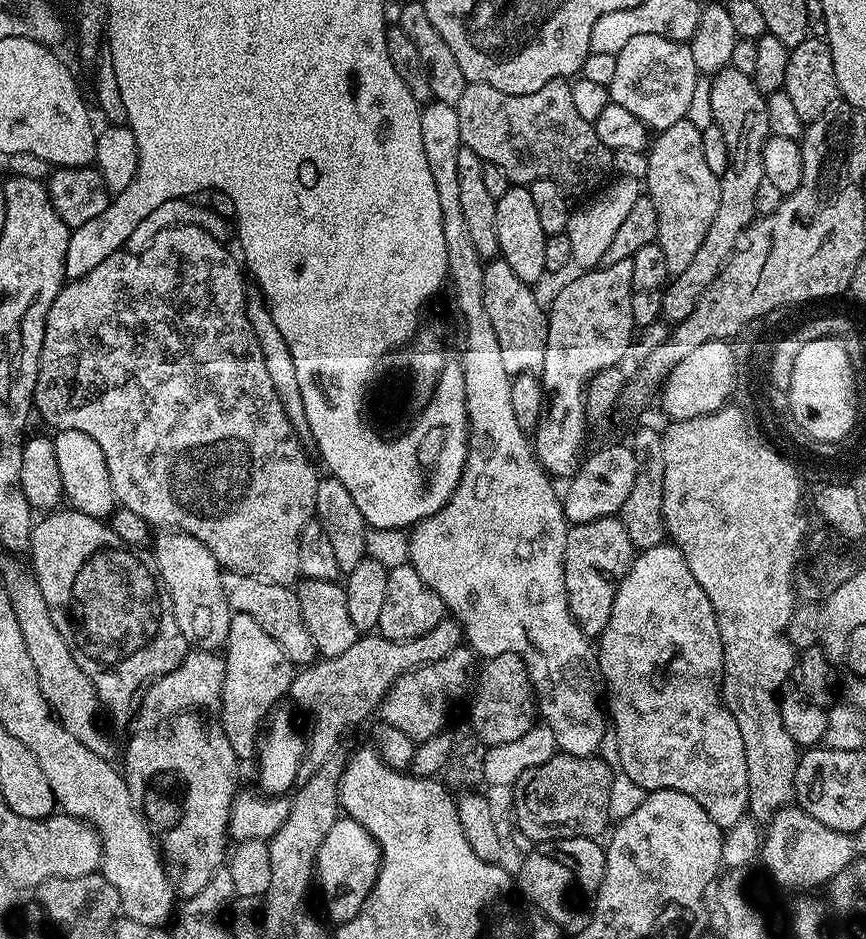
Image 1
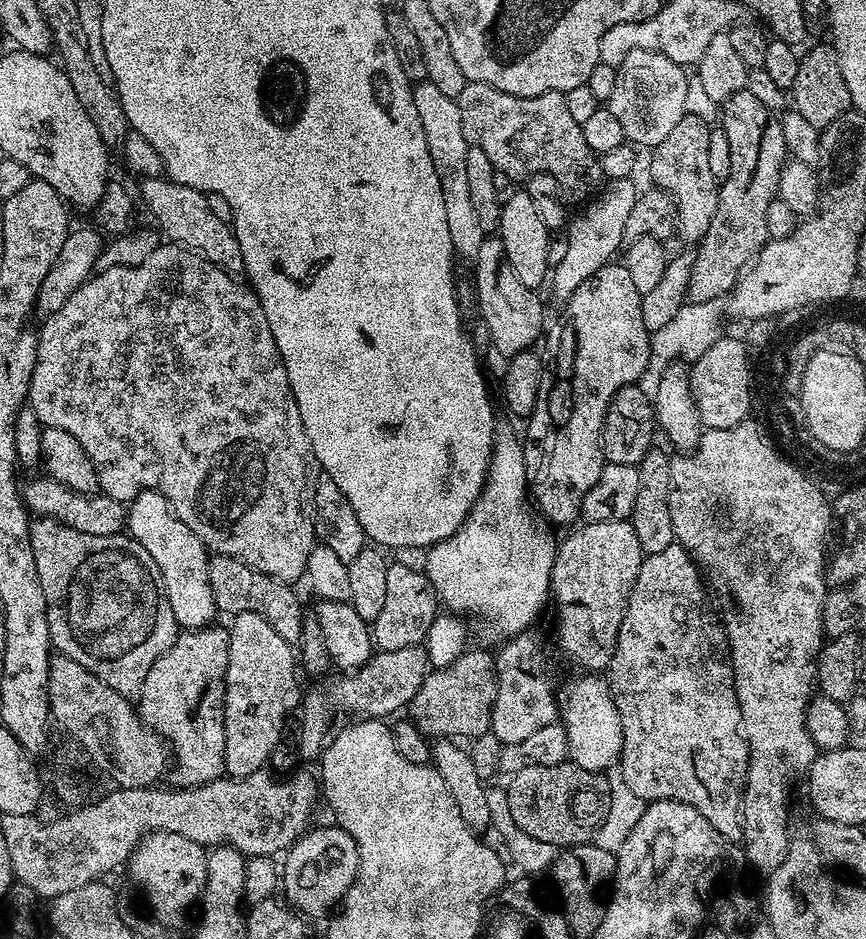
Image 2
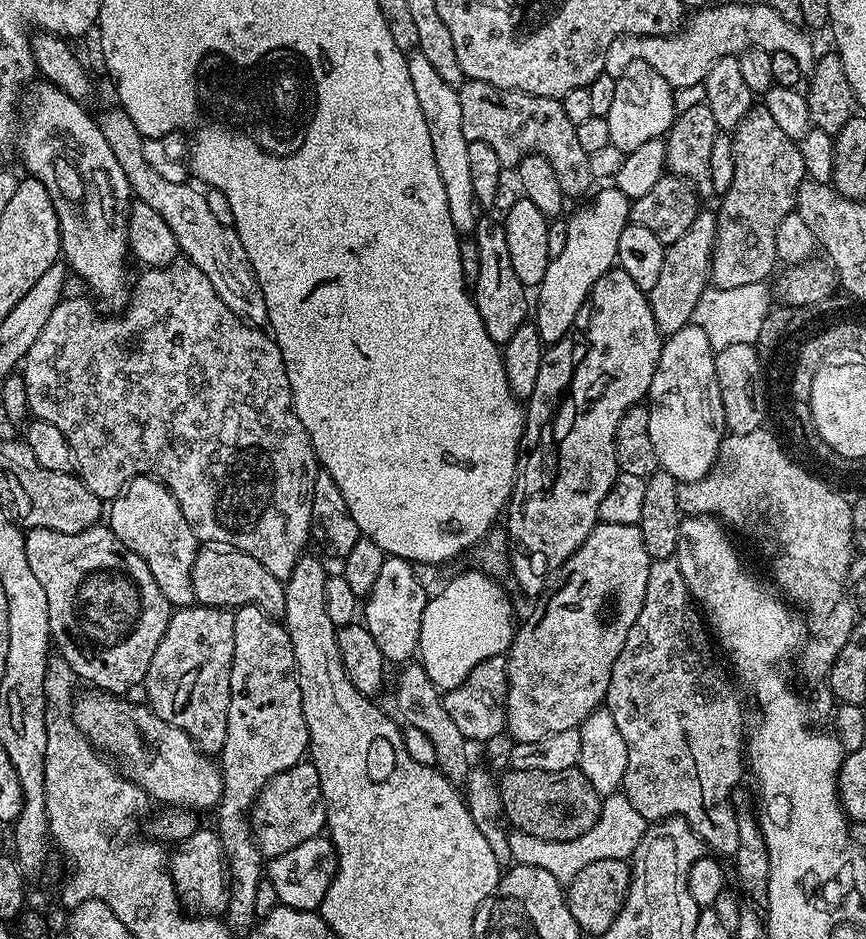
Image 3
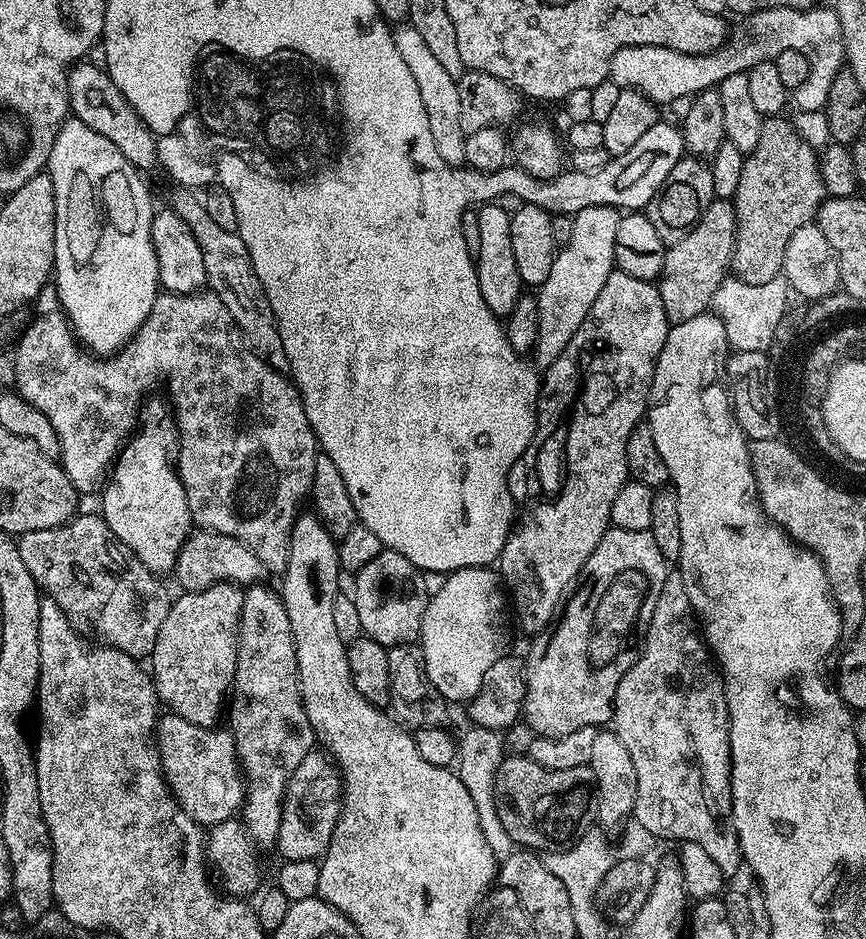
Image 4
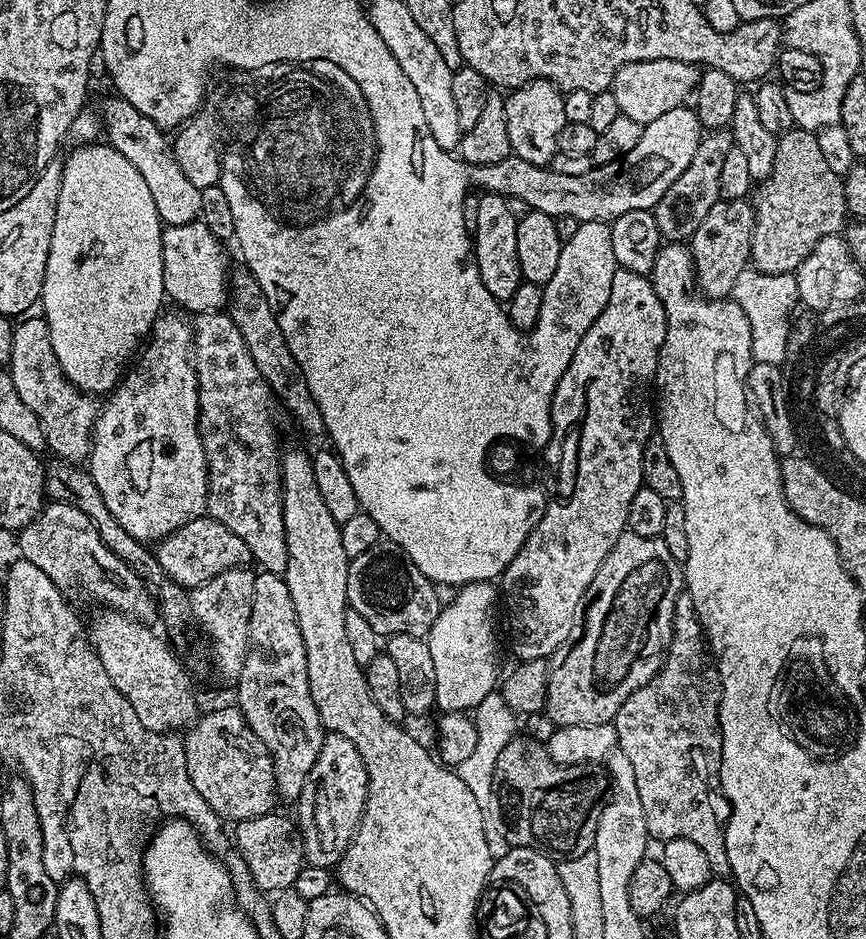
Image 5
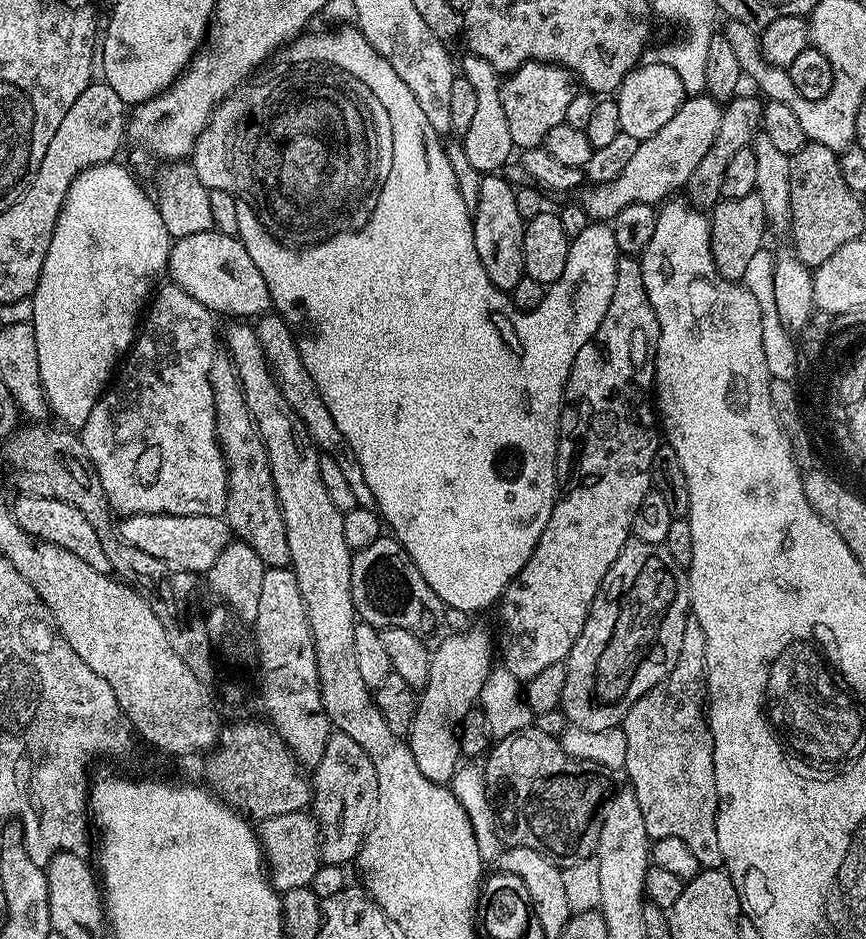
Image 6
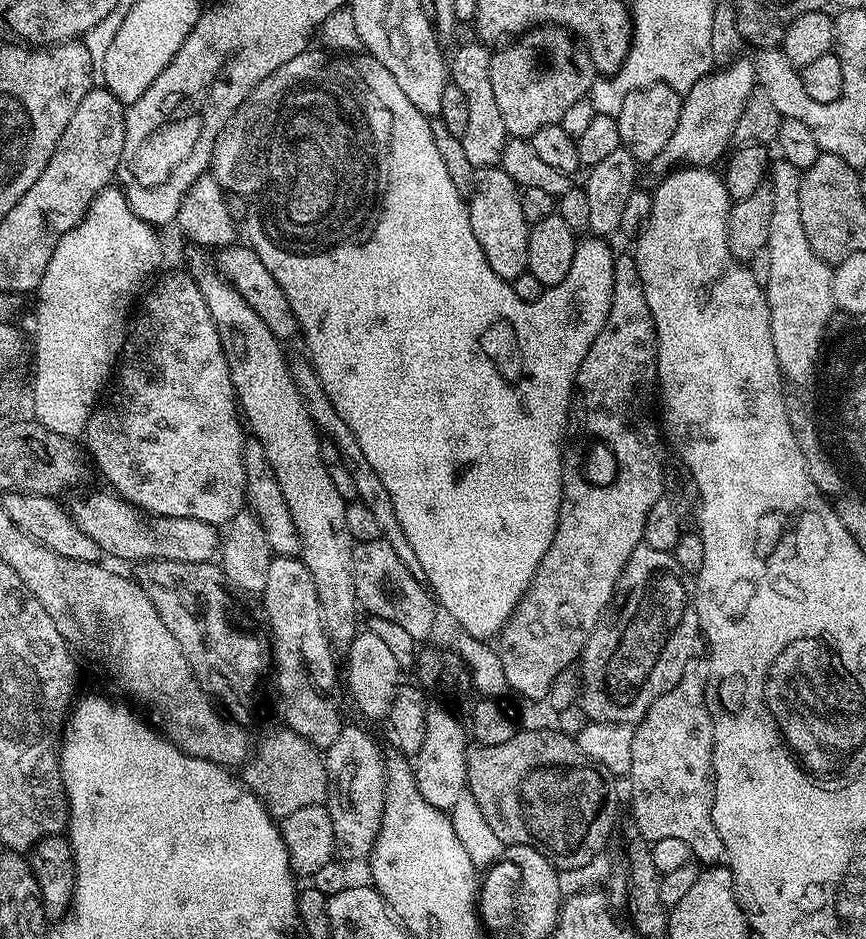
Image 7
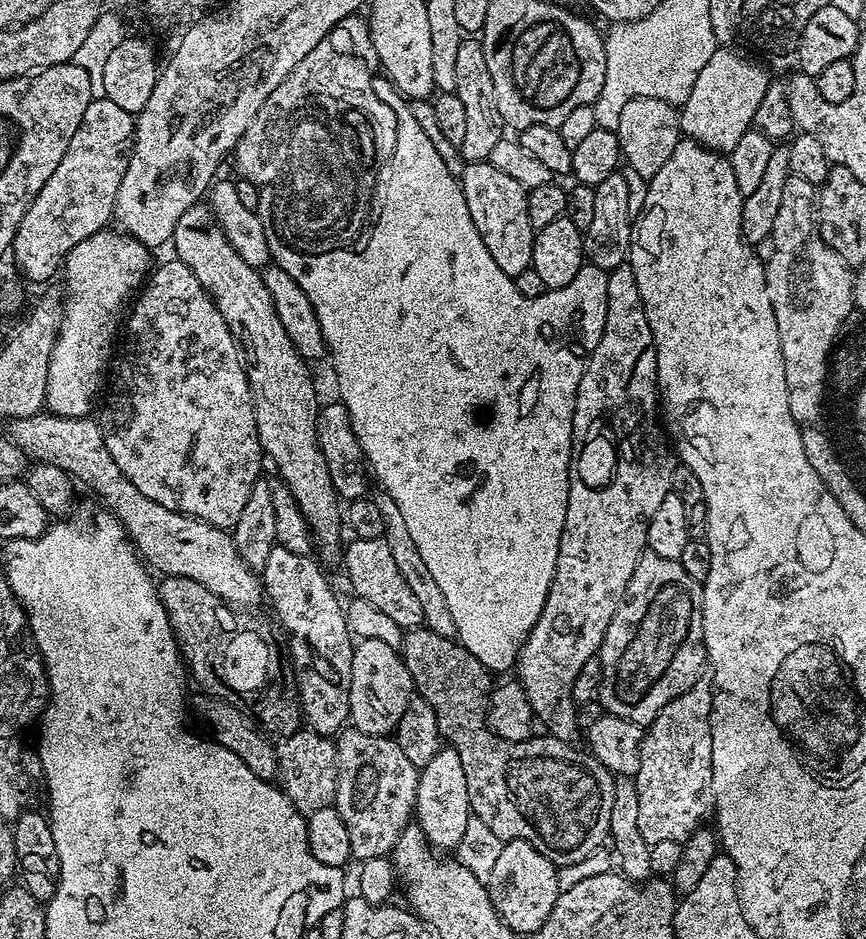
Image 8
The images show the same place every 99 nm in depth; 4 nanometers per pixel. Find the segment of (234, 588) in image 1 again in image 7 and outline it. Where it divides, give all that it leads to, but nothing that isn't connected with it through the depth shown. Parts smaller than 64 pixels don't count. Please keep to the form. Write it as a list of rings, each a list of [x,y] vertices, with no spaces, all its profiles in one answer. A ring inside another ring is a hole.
[[[111,491],[88,492],[85,496],[76,496],[70,503],[72,520],[94,542],[98,542],[101,553],[105,557],[113,556],[116,560],[132,560],[141,562],[147,560],[177,560],[178,562],[202,563],[211,561],[217,555],[218,545],[222,539],[217,525],[207,524],[198,518],[174,518],[173,516],[152,516],[145,518],[123,496],[117,496]]]

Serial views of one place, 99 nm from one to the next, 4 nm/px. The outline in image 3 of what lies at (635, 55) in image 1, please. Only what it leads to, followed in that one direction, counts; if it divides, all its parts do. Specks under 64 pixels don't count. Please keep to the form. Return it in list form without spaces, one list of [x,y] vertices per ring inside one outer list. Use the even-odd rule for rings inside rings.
[[[630,62],[621,76],[616,77],[614,103],[606,117],[610,130],[608,142],[627,154],[646,142],[661,139],[678,115],[678,103],[672,96],[675,96],[674,89],[658,70],[654,70],[654,66],[646,62]]]

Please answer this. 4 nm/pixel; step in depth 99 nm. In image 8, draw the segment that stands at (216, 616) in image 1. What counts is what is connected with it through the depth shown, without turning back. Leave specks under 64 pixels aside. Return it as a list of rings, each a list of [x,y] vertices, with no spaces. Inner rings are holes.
[[[169,258],[160,269],[158,268],[151,273],[150,283],[135,297],[126,316],[128,337],[124,340],[124,353],[121,356],[119,353],[118,356],[120,377],[116,380],[116,393],[109,398],[104,413],[98,416],[102,438],[106,442],[106,450],[110,450],[114,462],[118,462],[118,470],[122,470],[122,474],[126,474],[126,478],[130,478],[130,482],[134,482],[134,486],[138,486],[138,490],[142,490],[142,494],[146,498],[158,502],[158,506],[166,506],[166,510],[181,512],[187,516],[204,520],[207,524],[231,530],[236,527],[238,518],[242,515],[243,508],[246,507],[246,498],[250,498],[250,490],[256,481],[261,479],[260,463],[265,463],[266,460],[264,449],[261,448],[258,438],[258,426],[256,425],[254,402],[248,381],[248,369],[240,346],[232,337],[232,331],[226,326],[218,306],[214,306],[210,294],[206,294],[206,290],[198,282],[198,278],[194,278],[190,266],[186,266],[181,260]]]

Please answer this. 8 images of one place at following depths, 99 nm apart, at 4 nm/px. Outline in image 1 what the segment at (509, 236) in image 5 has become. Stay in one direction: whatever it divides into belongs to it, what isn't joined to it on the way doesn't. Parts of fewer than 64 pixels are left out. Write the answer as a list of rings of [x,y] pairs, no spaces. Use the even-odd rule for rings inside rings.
[[[497,258],[484,264],[482,290],[486,314],[490,314],[490,322],[494,325],[490,336],[499,347],[508,375],[514,377],[539,373],[546,358],[548,318],[545,305],[543,308],[539,298],[532,293],[533,285],[522,282],[522,278],[514,274],[510,262]]]

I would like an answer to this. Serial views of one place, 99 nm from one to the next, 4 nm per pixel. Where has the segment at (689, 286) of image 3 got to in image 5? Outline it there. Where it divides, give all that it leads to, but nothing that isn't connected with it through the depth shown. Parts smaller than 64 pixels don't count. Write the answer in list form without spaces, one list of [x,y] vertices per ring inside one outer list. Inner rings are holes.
[[[747,199],[722,200],[710,206],[698,230],[690,238],[695,287],[699,295],[710,300],[731,297],[738,274],[749,267],[752,258],[752,235],[756,221],[755,207]]]

